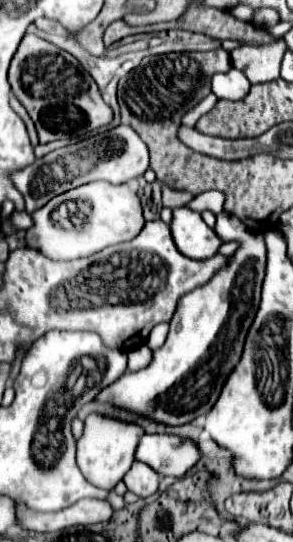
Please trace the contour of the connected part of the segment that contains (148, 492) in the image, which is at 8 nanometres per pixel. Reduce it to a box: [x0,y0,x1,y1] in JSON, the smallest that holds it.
[123,461,159,499]

